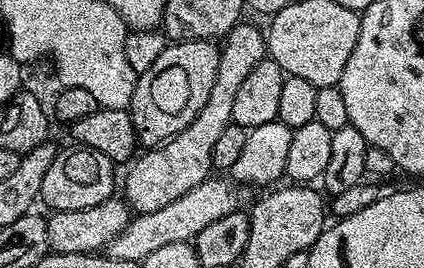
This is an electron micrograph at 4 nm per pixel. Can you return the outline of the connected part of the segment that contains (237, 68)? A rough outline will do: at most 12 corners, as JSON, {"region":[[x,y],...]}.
{"region":[[236,24],[203,110],[125,176],[134,213],[162,210],[208,180],[235,94],[267,36]]}

